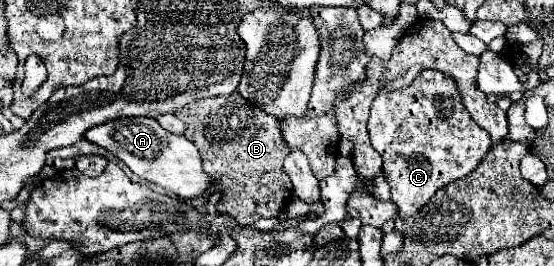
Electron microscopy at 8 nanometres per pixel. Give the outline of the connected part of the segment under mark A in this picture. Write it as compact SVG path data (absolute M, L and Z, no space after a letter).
M150 117L106 121L104 125L88 129L88 133L84 133L84 139L96 143L102 149L108 149L108 153L128 165L134 175L164 187L168 193L174 193L180 199L194 199L212 189L212 179L202 169L202 159L196 145L192 145L192 141L188 141L184 135L174 135L162 129Z

